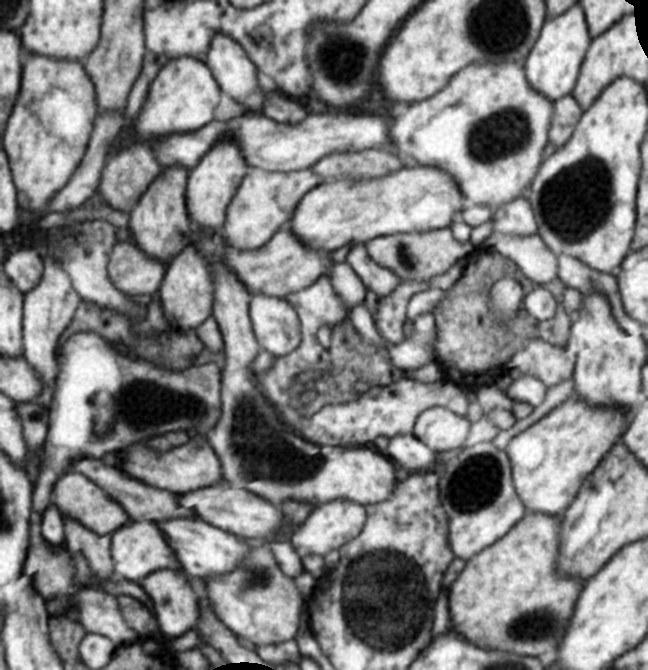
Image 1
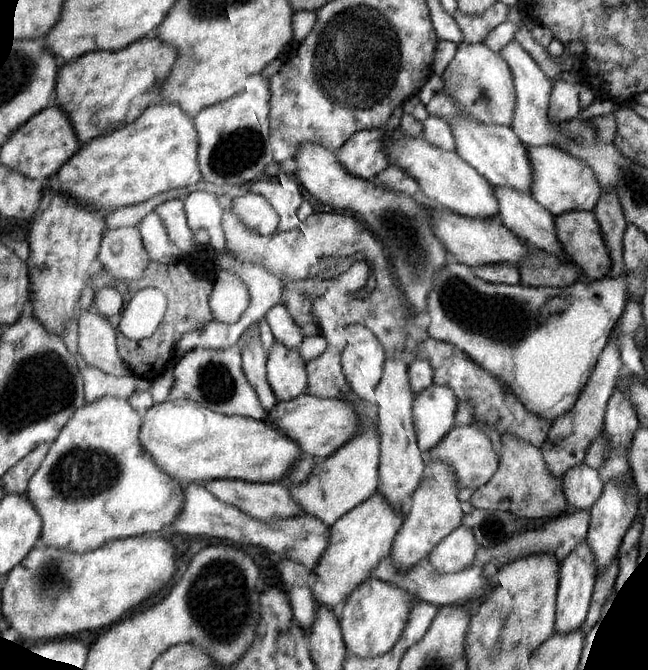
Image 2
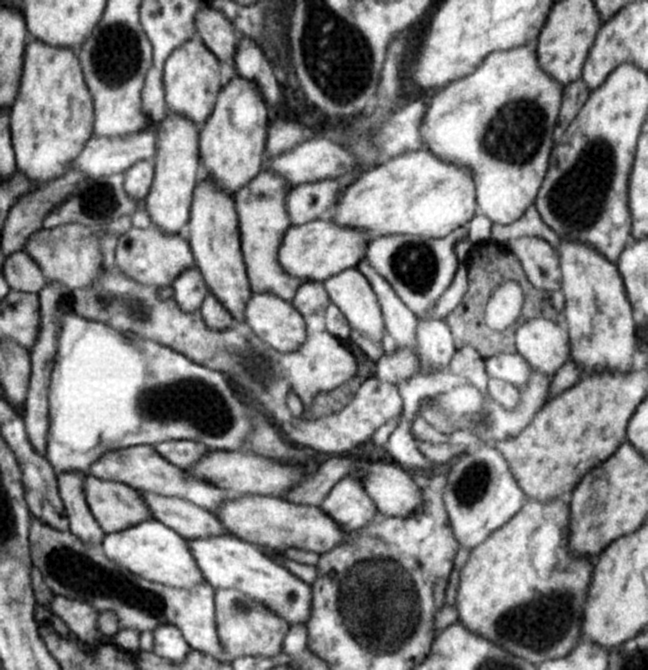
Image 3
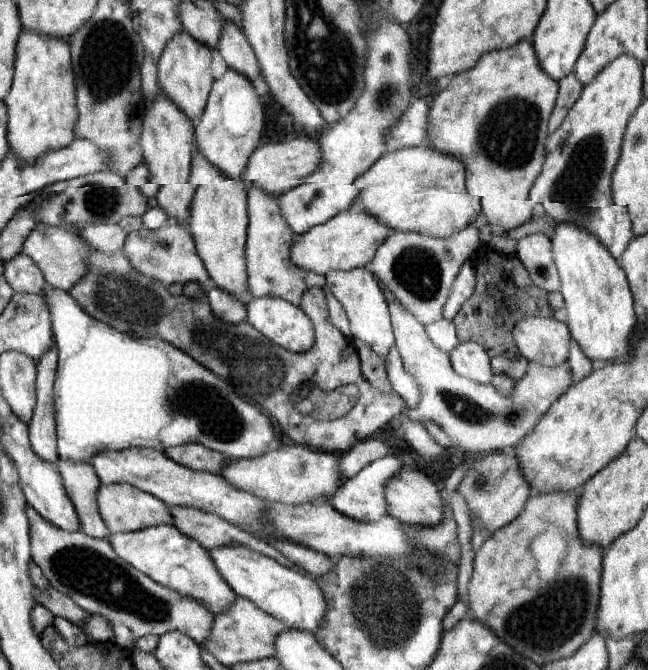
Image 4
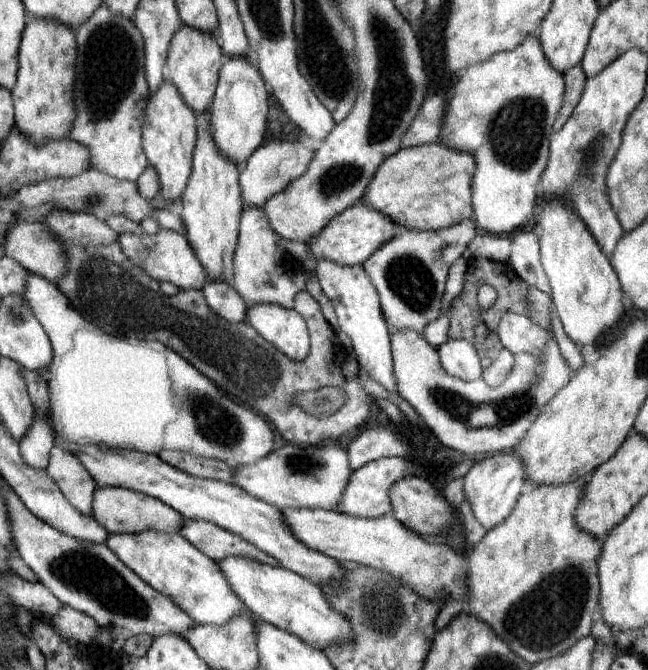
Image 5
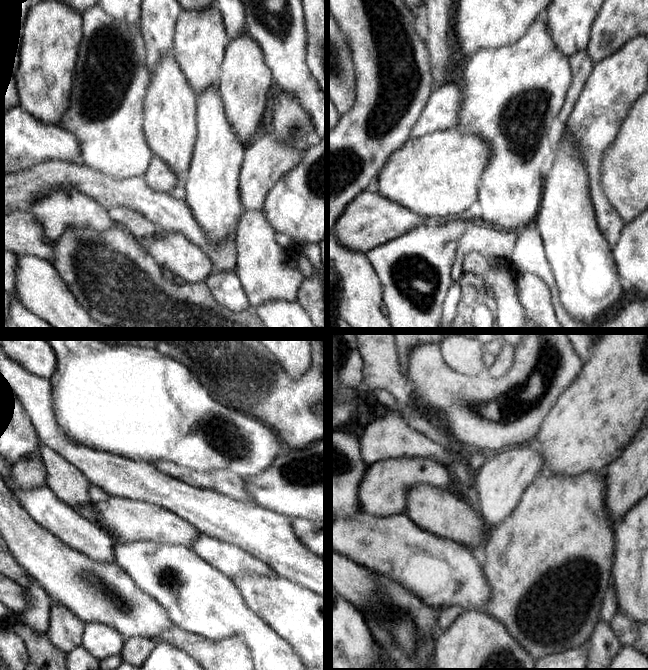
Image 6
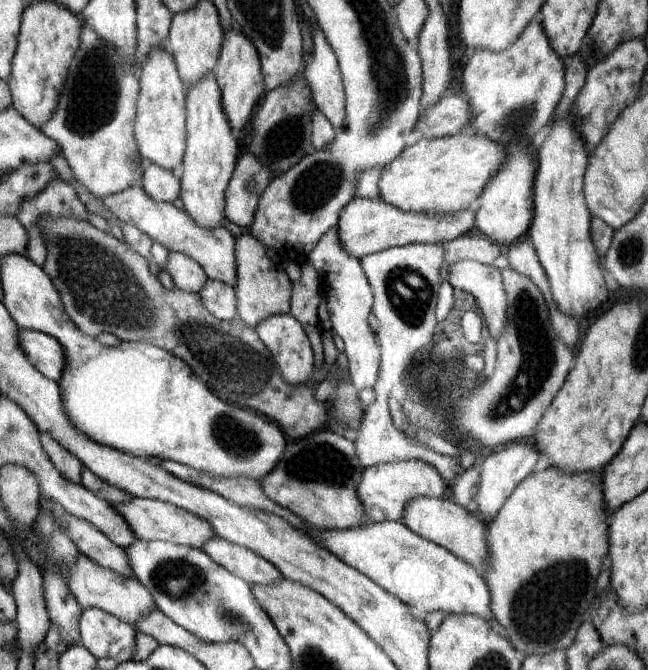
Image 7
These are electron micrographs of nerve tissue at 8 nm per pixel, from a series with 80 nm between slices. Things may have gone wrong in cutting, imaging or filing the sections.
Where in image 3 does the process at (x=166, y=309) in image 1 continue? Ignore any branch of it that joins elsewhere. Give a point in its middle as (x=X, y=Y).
(x=190, y=291)

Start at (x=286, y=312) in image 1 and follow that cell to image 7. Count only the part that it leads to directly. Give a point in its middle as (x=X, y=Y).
(x=284, y=337)

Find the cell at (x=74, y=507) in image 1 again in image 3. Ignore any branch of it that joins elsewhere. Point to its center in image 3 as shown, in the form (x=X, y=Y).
(x=117, y=507)

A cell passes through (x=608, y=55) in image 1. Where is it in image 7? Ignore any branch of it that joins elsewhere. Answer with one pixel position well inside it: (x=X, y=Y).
(x=624, y=13)

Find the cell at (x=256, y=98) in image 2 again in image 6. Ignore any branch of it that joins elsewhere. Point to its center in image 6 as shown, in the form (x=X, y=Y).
(x=502, y=482)

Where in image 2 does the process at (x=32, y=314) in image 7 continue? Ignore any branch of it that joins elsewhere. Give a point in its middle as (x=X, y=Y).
(x=542, y=342)

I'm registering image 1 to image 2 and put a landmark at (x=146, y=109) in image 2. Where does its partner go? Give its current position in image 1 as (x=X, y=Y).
(x=576, y=494)

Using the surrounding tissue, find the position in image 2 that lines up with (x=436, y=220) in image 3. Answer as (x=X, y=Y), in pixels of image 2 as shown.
(x=184, y=414)

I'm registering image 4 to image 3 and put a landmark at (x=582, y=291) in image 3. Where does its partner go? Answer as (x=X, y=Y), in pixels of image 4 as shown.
(x=588, y=291)

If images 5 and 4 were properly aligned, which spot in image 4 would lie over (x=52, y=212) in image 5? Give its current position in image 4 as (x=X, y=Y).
(x=58, y=212)

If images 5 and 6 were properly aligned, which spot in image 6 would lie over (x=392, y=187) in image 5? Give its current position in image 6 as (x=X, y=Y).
(x=398, y=178)

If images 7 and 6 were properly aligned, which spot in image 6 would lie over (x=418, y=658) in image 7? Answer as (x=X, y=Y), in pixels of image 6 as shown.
(x=427, y=655)

